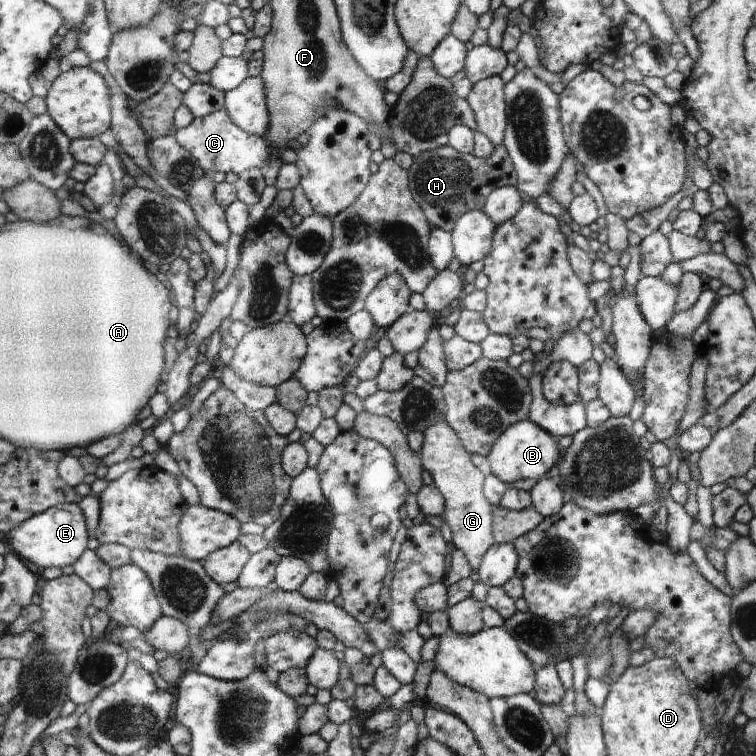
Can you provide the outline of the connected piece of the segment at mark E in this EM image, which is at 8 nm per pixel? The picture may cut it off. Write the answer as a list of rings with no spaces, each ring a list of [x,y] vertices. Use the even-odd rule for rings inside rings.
[[[65,503],[22,524],[22,527],[5,540],[21,558],[35,563],[38,567],[63,569],[80,561],[89,550],[88,544],[93,537],[94,533],[89,528],[89,521],[81,504]]]

